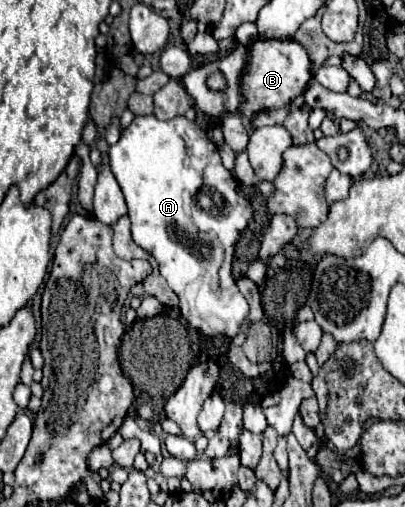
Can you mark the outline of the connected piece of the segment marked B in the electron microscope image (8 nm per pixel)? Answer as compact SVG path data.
M256 39L248 53L248 69L242 77L242 89L244 89L244 105L242 115L252 117L254 113L266 111L266 109L278 109L286 105L292 97L302 95L304 87L310 79L310 59L302 45L296 41L274 41L274 39Z

